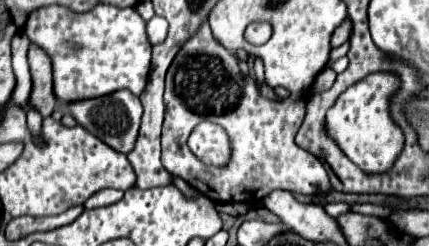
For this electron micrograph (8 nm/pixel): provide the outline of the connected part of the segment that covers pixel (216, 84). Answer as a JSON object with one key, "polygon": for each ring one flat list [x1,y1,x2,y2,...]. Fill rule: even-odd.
{"polygon":[[202,24,168,68,164,104,162,164,210,200,258,204,276,188,298,194,328,194,332,190,322,162,294,142,294,120,306,116,304,96,294,98,292,94,286,100,264,98,256,80,238,70,236,56,214,42,208,24],[202,120,216,122,228,132,232,142,230,164,206,166,188,148,186,140]]}

